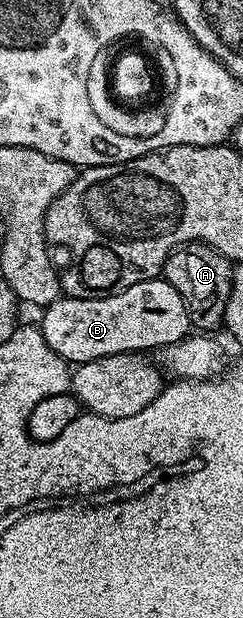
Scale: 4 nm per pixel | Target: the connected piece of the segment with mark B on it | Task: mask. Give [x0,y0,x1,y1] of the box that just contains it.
[41,277,192,365]

